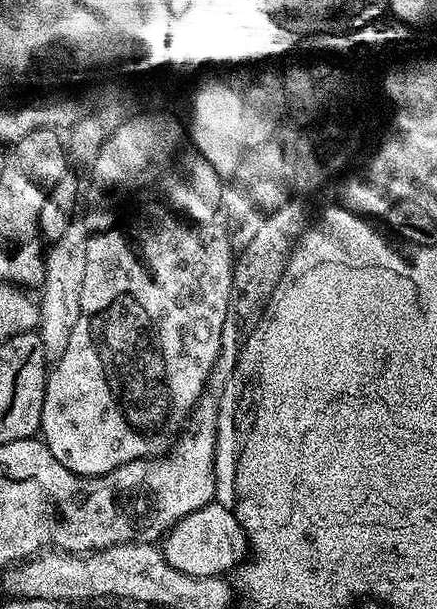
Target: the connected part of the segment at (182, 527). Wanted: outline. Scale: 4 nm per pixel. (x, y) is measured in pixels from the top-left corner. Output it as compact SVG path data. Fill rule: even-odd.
M214 501L180 519L164 536L163 552L167 565L179 569L179 573L187 573L191 577L221 577L232 572L246 558L247 540L233 512Z

